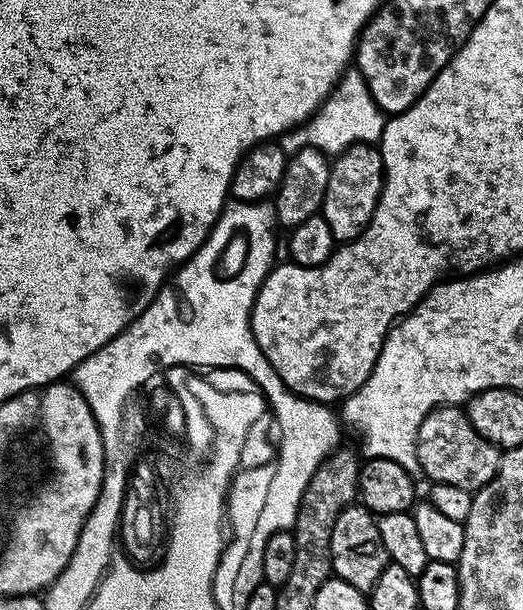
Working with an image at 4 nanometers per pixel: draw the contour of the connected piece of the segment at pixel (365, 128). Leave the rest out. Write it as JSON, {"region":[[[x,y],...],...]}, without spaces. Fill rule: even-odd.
{"region":[[[348,69],[340,76],[328,100],[305,123],[279,136],[278,142],[280,148],[289,153],[313,147],[335,157],[355,143],[379,144],[385,122],[386,112],[374,101],[362,72]]]}

